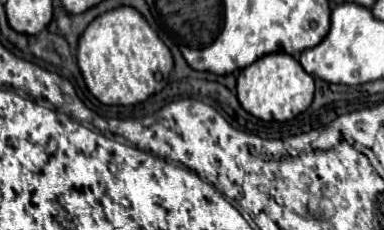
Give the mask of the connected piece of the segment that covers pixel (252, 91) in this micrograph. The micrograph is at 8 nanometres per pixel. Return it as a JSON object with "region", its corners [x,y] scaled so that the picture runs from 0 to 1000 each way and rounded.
{"region":[[[711,226],[674,252],[654,287],[633,296],[617,339],[617,426],[628,461],[674,522],[742,530],[768,513],[815,443],[815,391],[815,339],[784,296],[784,278],[763,243],[742,226]]]}

